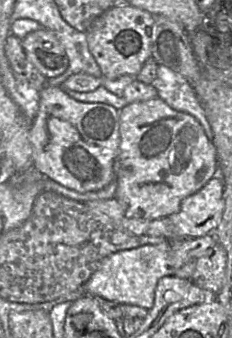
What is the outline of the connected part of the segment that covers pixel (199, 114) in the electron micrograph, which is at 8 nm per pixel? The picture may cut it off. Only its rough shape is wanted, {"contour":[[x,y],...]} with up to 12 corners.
{"contour":[[158,66],[151,84],[174,110],[192,115],[208,139],[213,132],[203,106],[184,77]]}

